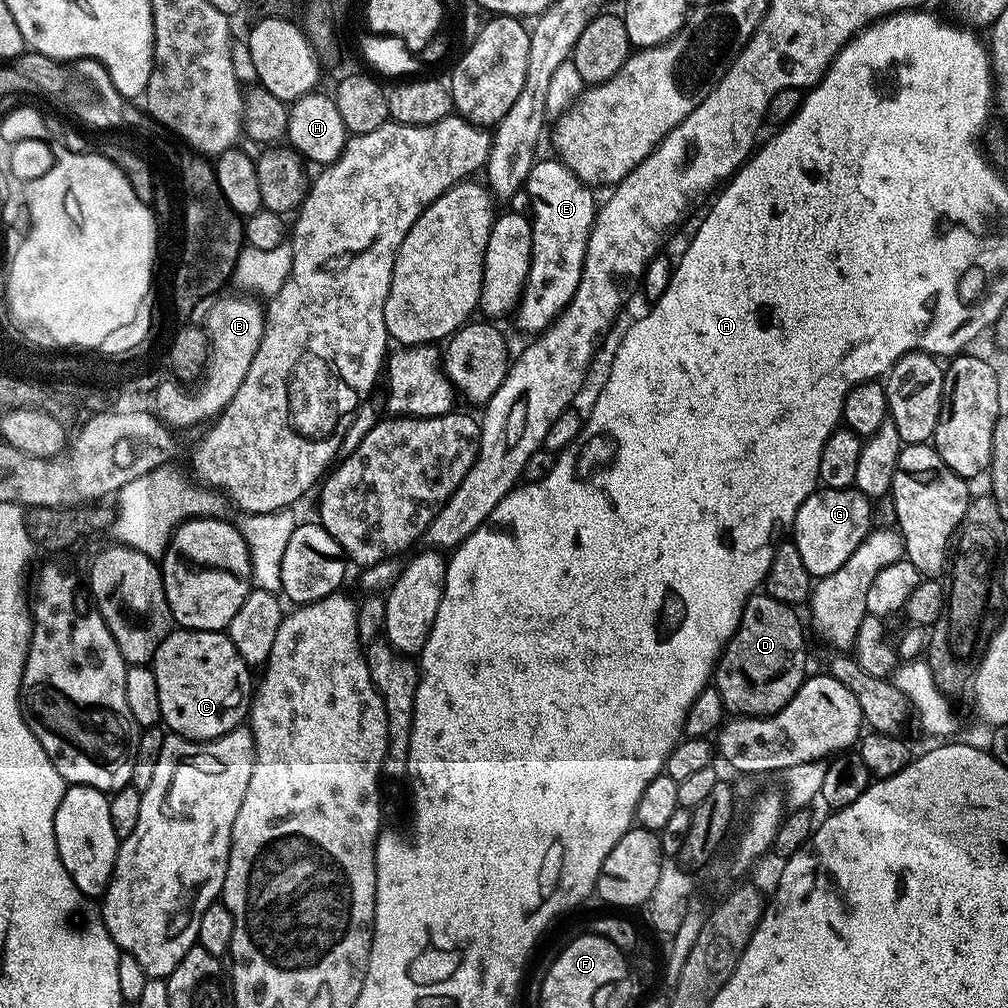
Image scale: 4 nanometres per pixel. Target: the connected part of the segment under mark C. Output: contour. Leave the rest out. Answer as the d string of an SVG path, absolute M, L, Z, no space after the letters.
M177 627L158 646L150 667L158 688L160 718L169 733L203 742L216 740L245 723L252 707L254 672L234 650L227 631Z

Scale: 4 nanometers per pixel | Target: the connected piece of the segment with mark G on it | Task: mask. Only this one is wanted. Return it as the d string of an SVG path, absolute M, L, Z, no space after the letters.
M825 488L812 492L802 502L796 521L790 529L790 540L796 544L802 563L812 578L829 576L858 550L858 546L873 531L873 501L850 488Z

